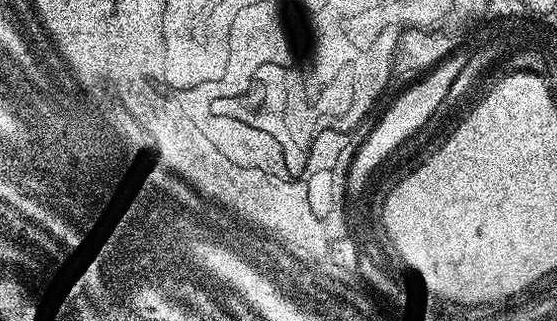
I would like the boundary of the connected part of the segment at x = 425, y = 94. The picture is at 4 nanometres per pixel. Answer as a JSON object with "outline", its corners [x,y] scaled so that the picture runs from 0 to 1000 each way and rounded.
{"outline":[[[824,146],[815,156],[804,178],[795,178],[792,190],[781,202],[770,227],[759,237],[756,246],[745,252],[740,268],[724,287],[729,302],[718,290],[716,302],[722,315],[715,312],[709,299],[707,312],[715,318],[715,340],[707,340],[707,377],[700,377],[700,364],[691,355],[684,355],[693,368],[693,377],[679,364],[670,380],[670,393],[679,399],[679,414],[673,414],[668,402],[671,427],[679,427],[679,464],[652,464],[646,452],[639,464],[639,489],[627,505],[627,517],[636,526],[636,564],[618,564],[618,576],[636,576],[636,589],[646,592],[648,604],[655,604],[661,589],[661,567],[664,555],[657,545],[657,514],[680,514],[688,511],[693,486],[706,470],[713,452],[722,452],[734,433],[741,414],[750,414],[765,386],[772,377],[772,361],[792,333],[794,321],[803,312],[806,296],[806,274],[811,271],[811,259],[817,255],[819,240],[826,227],[826,209],[833,206],[840,165],[835,150]]]}

